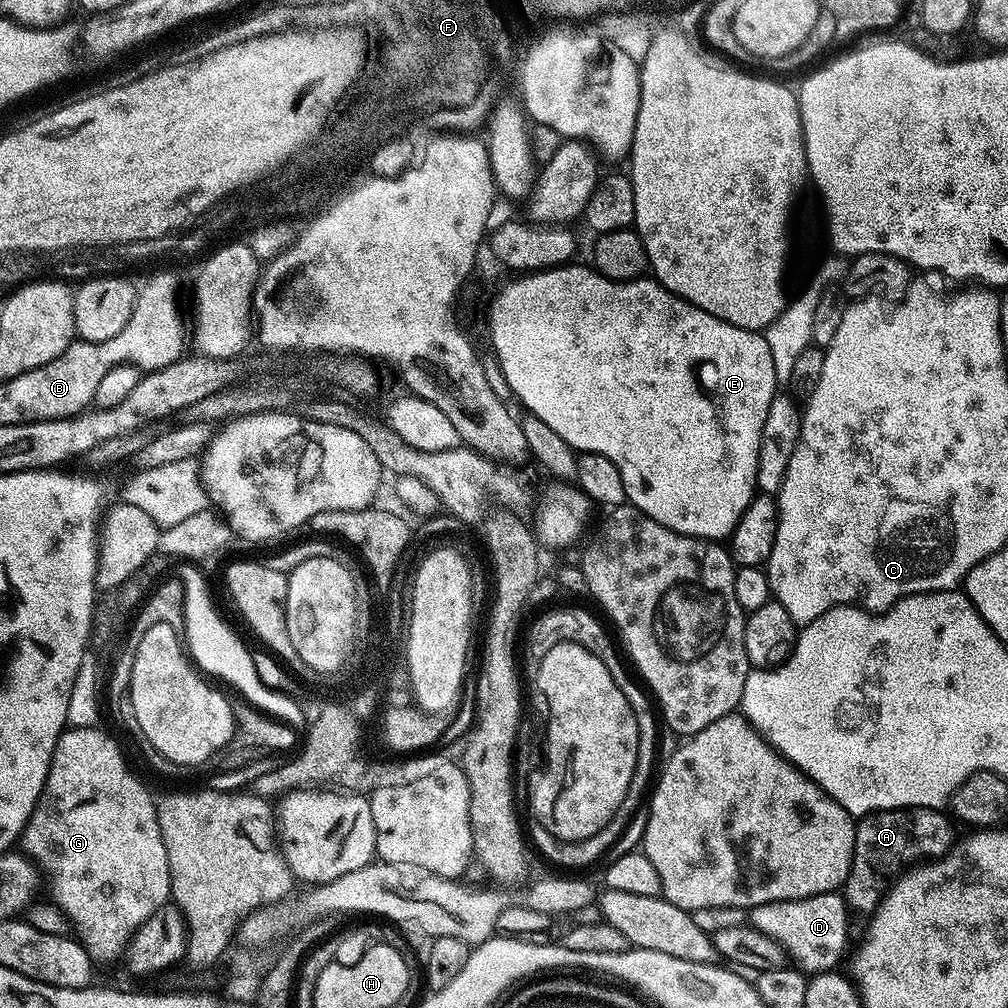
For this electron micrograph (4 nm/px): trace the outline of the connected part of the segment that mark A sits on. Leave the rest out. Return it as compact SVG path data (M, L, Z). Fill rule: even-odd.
M891 808L885 812L870 812L856 820L852 865L842 885L844 902L853 913L876 911L890 887L887 876L895 877L905 866L947 853L954 843L953 821L944 814L939 808Z

